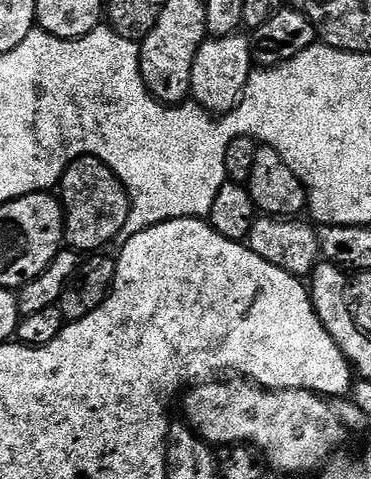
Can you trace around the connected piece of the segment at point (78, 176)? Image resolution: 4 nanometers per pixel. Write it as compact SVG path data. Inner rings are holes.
M78 157L76 161L71 162L65 172L61 182L61 200L63 202L63 235L66 244L76 251L84 251L83 249L91 249L87 251L99 251L102 245L107 245L112 240L118 238L121 227L125 227L125 219L129 219L129 211L131 210L131 200L125 191L125 187L113 175L113 171L109 171L109 167L105 167L105 163L101 163L101 159L96 157Z

